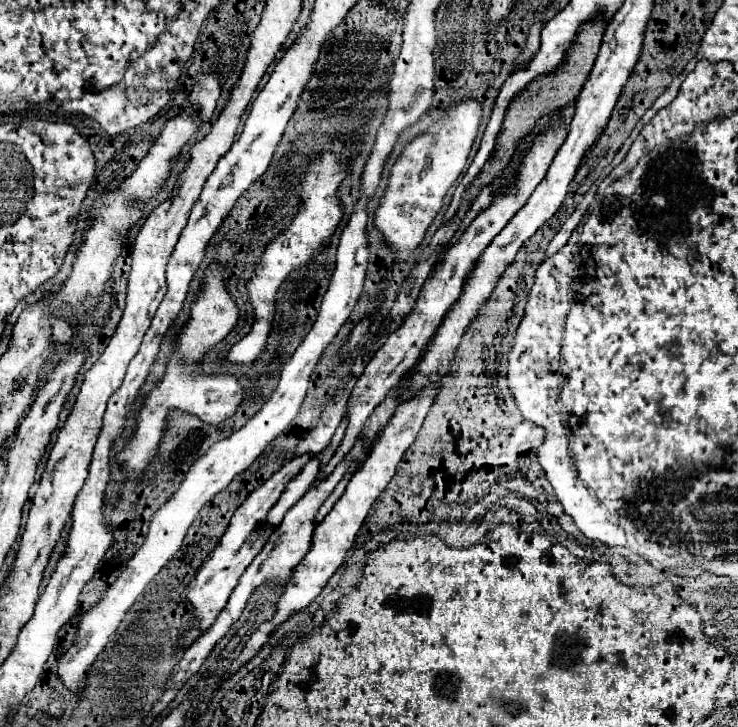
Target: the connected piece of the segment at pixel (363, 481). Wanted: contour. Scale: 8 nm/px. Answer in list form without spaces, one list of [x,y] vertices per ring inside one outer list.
[[[431,392],[431,396],[427,396],[427,398],[425,398],[425,396],[419,396],[419,400],[411,400],[411,404],[403,404],[403,408],[399,408],[399,412],[395,412],[395,416],[389,420],[387,428],[383,428],[383,432],[381,432],[381,436],[377,438],[377,442],[375,442],[375,446],[373,446],[369,458],[367,458],[365,464],[363,464],[363,468],[357,470],[357,472],[353,474],[353,478],[349,480],[349,484],[347,484],[343,496],[339,498],[339,502],[333,506],[333,510],[323,518],[323,522],[321,522],[319,528],[315,530],[315,542],[311,544],[311,550],[307,552],[307,556],[297,564],[295,574],[293,574],[293,580],[287,584],[285,594],[283,594],[283,596],[279,598],[279,602],[277,602],[277,612],[275,612],[273,620],[261,624],[261,626],[251,634],[251,638],[249,638],[245,650],[243,650],[241,656],[231,664],[231,668],[229,668],[227,674],[237,672],[237,670],[241,668],[241,664],[249,662],[249,660],[257,654],[257,650],[259,650],[263,644],[267,644],[271,632],[273,632],[281,622],[285,622],[289,616],[293,616],[295,612],[299,612],[299,610],[303,610],[305,606],[309,606],[309,602],[317,598],[317,594],[319,594],[321,588],[327,584],[327,580],[329,580],[329,578],[335,574],[335,570],[343,564],[347,552],[351,550],[351,546],[353,546],[353,542],[355,542],[355,536],[357,536],[357,532],[359,532],[359,528],[361,528],[365,516],[369,514],[369,510],[371,510],[371,506],[373,506],[373,502],[379,498],[379,494],[381,494],[381,492],[385,490],[385,486],[391,482],[391,478],[395,476],[397,464],[401,462],[405,450],[407,450],[407,448],[413,444],[413,440],[417,438],[417,434],[419,434],[419,430],[421,430],[421,424],[423,424],[423,420],[425,420],[427,412],[429,412],[429,406],[431,406],[435,394],[437,394],[437,392]]]

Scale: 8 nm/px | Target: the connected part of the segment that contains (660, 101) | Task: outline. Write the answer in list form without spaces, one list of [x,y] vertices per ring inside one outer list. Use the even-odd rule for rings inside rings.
[[[685,72],[679,74],[679,76],[671,82],[671,86],[669,86],[669,88],[667,88],[667,90],[665,90],[657,100],[655,100],[655,104],[653,104],[653,106],[647,110],[647,114],[641,118],[641,126],[645,126],[645,124],[647,124],[647,122],[649,122],[649,120],[651,120],[651,118],[661,110],[661,108],[665,108],[665,106],[669,106],[669,104],[673,102],[673,98],[677,96],[679,86],[681,86],[681,82],[683,82],[683,76],[685,76]]]

